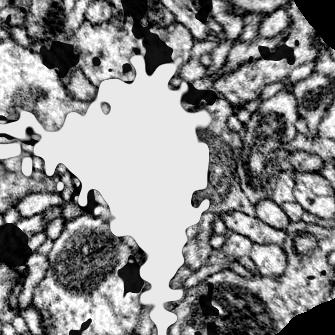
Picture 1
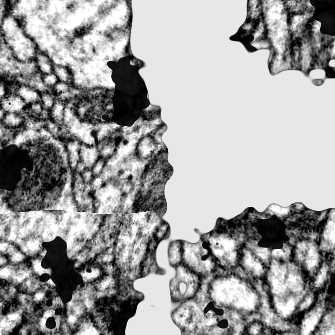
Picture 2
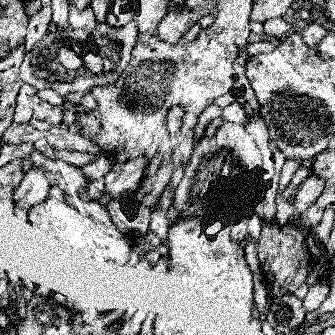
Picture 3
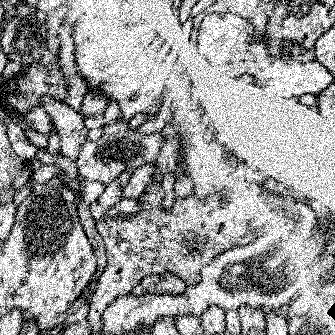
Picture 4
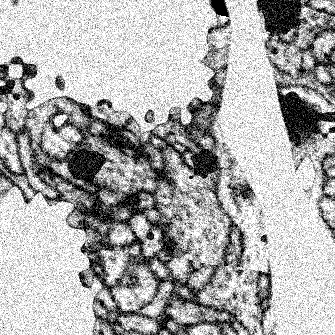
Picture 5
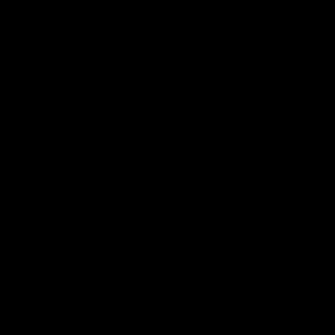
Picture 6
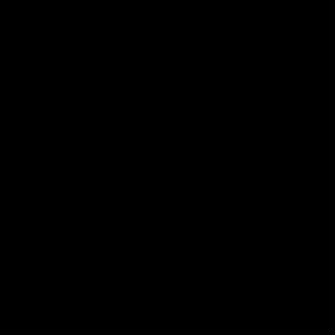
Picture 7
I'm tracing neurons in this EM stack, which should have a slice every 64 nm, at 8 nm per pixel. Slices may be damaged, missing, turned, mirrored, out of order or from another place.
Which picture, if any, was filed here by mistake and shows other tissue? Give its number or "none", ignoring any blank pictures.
none

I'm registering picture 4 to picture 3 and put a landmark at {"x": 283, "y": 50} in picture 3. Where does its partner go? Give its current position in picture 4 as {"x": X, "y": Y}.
{"x": 50, "y": 310}

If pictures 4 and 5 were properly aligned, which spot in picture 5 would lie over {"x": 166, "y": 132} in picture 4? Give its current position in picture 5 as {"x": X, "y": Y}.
{"x": 92, "y": 210}

